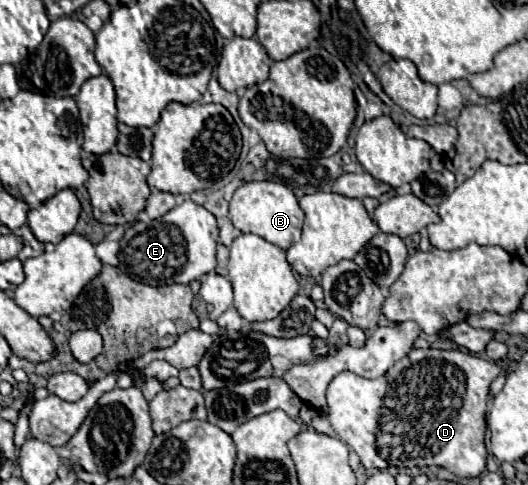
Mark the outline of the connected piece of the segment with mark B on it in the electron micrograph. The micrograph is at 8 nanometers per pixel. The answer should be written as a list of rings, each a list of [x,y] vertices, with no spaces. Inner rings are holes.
[[[275,182],[243,184],[241,188],[235,190],[235,194],[231,198],[229,218],[237,230],[257,234],[283,250],[287,250],[291,244],[295,244],[301,238],[303,210],[299,208],[295,194],[285,184],[275,184]]]

